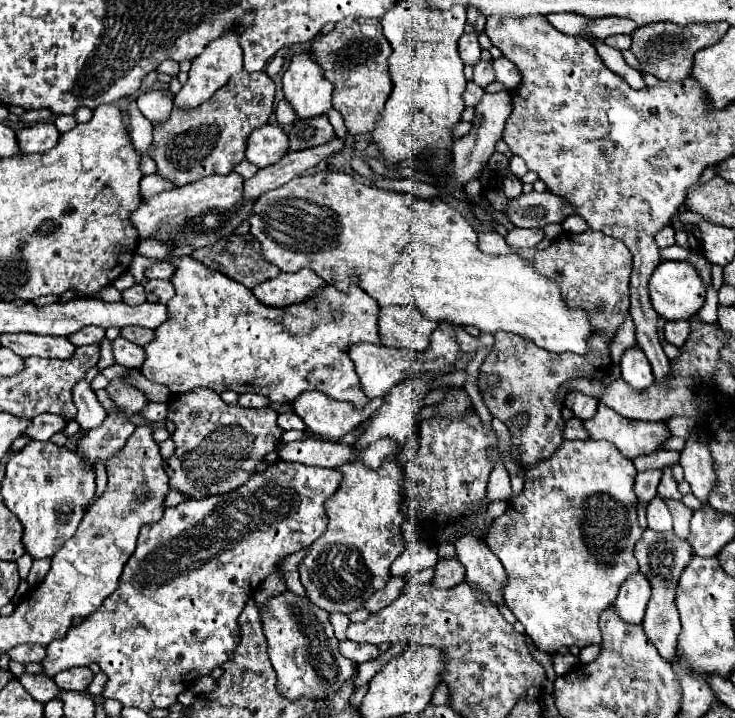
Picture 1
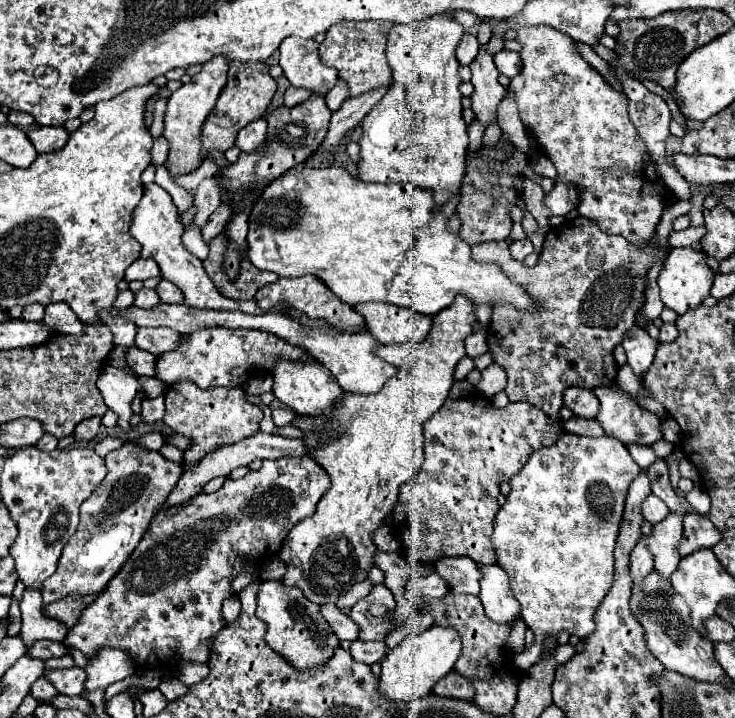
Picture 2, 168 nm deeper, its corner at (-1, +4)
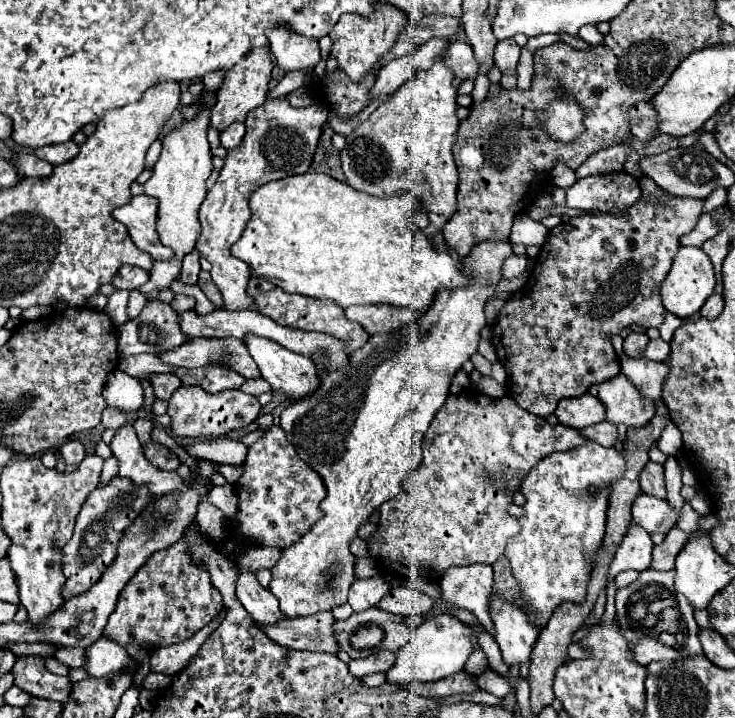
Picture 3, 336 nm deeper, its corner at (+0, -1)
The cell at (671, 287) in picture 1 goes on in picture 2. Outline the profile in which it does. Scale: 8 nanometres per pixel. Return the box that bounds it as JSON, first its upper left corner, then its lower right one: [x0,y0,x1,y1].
[658,248,714,314]

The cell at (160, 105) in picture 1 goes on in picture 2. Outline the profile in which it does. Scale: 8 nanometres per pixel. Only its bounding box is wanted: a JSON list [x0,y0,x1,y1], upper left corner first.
[152,136,168,164]

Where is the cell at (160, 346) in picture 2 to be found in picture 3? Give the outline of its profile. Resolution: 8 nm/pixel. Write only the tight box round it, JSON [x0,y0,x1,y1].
[159,339,259,379]

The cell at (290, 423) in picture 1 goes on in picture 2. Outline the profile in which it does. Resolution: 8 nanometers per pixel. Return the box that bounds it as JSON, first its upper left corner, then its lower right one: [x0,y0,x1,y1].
[272,408,296,426]

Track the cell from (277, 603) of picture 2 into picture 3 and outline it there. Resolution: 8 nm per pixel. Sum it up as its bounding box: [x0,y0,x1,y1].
[235,571,285,623]

